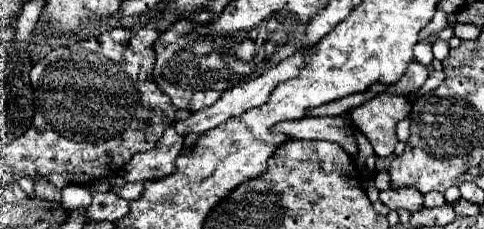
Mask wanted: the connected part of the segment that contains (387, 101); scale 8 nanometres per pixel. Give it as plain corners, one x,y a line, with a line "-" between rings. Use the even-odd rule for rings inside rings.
378,93
374,99
348,111
354,125
368,137
378,157
388,157
394,153
398,143
396,123
406,119
410,113
410,103
406,97

